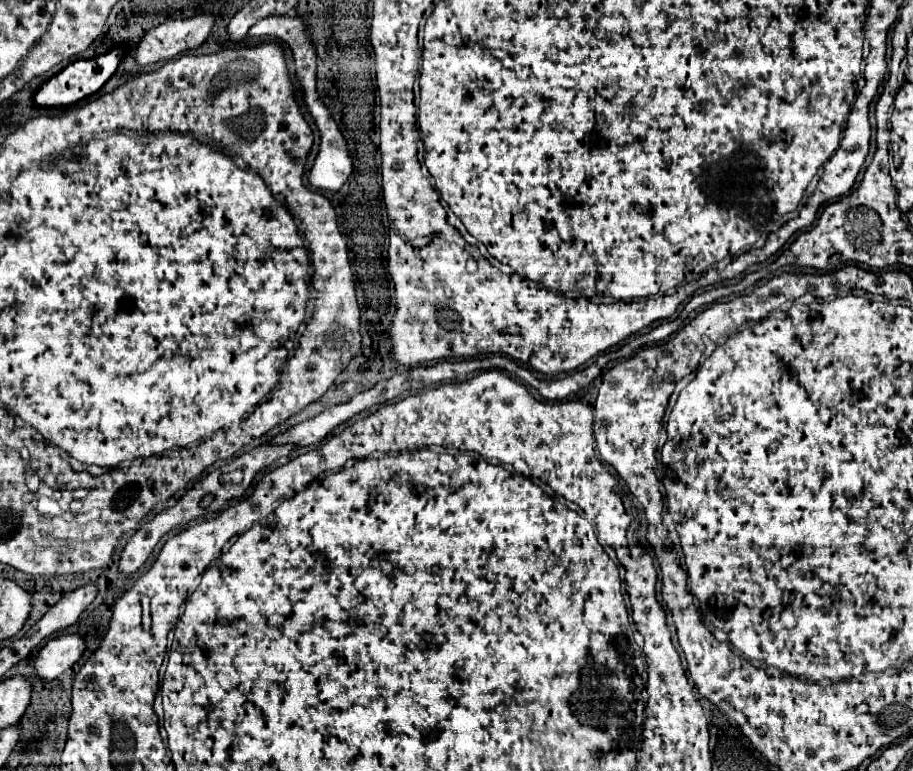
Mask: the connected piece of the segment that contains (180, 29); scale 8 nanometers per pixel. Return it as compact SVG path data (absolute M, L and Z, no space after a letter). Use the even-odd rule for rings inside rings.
M211 15L191 19L175 19L151 29L135 49L135 63L145 67L159 61L169 61L187 49L197 49L213 27Z

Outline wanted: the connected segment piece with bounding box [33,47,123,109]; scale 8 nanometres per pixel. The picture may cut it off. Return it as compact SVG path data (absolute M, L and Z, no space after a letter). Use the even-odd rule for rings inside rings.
M111 49L95 59L81 59L81 61L75 61L71 65L67 65L61 73L53 75L51 79L47 79L33 95L33 105L35 107L41 107L41 109L51 109L51 107L57 107L57 109L63 109L63 107L71 107L75 103L79 103L81 99L93 95L95 91L99 91L103 87L103 83L115 73L119 61L123 57L123 49Z

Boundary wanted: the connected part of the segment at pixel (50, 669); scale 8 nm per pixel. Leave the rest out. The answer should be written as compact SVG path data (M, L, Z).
M59 635L55 639L51 639L45 647L41 647L41 651L35 657L35 675L43 681L49 683L53 679L57 679L63 671L71 669L79 657L85 651L85 643L79 635Z

